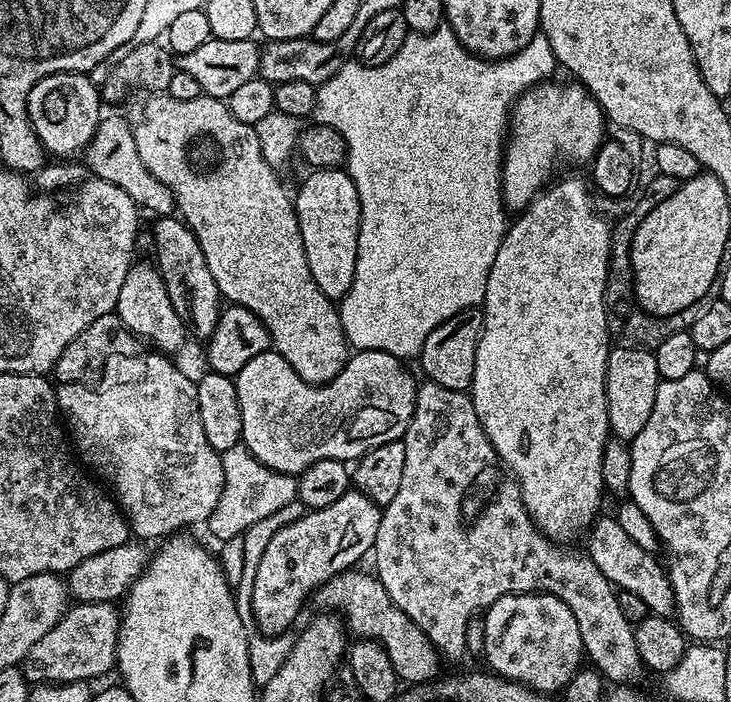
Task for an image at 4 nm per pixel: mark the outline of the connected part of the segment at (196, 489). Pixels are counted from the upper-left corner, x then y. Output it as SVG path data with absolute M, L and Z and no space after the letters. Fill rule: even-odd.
M152 355L156 356L145 358L140 373L133 380L120 380L109 388L88 388L92 386L87 383L60 384L56 388L56 407L66 421L79 459L107 485L128 522L131 535L144 542L155 536L166 538L179 533L187 529L184 528L187 524L203 525L218 506L224 485L221 453L206 442L206 434L198 418L193 377L188 377L178 365L171 364L167 355Z

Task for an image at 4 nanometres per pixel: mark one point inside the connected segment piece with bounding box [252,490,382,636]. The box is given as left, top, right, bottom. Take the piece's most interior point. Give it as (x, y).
(306, 553)

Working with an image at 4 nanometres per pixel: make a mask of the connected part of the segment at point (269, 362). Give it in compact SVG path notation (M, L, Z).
M275 350L257 354L254 358L250 358L250 362L246 362L246 366L242 366L242 370L238 370L238 374L234 378L236 389L238 390L238 410L242 410L242 434L240 435L240 439L244 447L250 450L250 454L254 454L254 458L258 458L258 462L270 466L276 472L284 472L288 476L301 474L320 459L355 462L361 456L365 456L370 450L374 450L374 446L382 446L386 442L394 442L401 439L404 432L410 426L410 418L414 414L418 380L415 380L408 373L408 367L409 365L405 361L400 360L394 354L386 354L382 350L356 350L349 355L340 373L330 382L326 382L325 384L307 384L305 380L298 378L298 374L294 374L294 366L290 366L290 362L286 362L286 358L279 356Z

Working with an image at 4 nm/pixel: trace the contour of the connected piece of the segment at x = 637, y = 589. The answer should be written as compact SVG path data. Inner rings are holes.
M601 515L587 529L587 556L594 562L594 566L598 566L598 570L602 570L602 574L606 574L608 581L617 589L630 590L633 594L638 594L638 598L646 602L651 615L671 617L676 611L676 603L665 565L661 561L659 564L655 560L657 557L638 546L638 542L633 542L630 534L626 534L626 530L618 526L615 515L603 516Z

